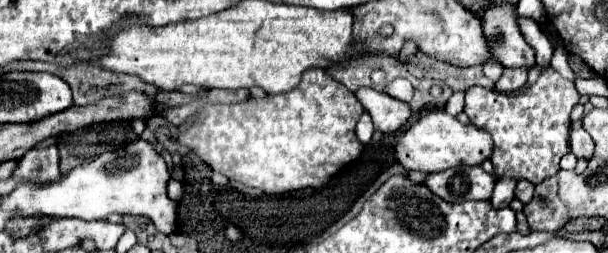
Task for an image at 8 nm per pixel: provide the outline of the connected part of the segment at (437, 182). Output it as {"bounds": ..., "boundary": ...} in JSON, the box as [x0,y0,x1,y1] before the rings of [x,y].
{"bounds":[424,167,494,203],"boundary":[[[452,167],[424,179],[424,185],[448,203],[488,201],[492,197],[494,183],[494,177],[482,167]]]}

